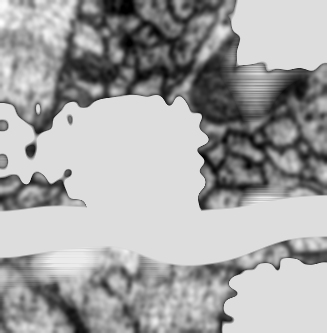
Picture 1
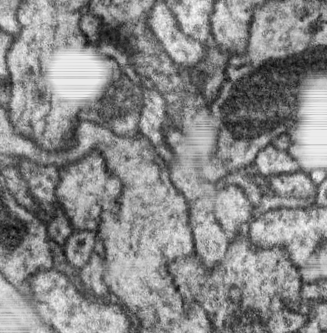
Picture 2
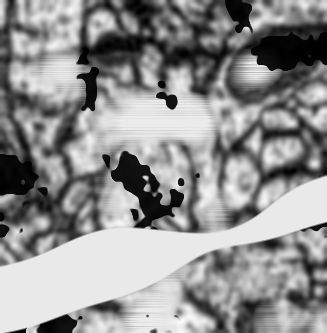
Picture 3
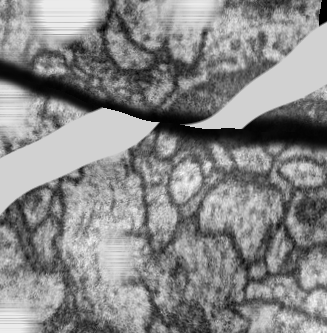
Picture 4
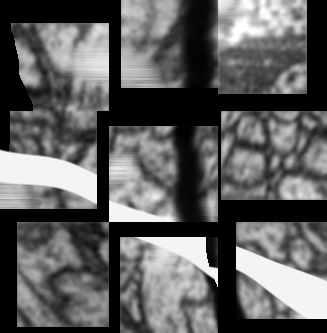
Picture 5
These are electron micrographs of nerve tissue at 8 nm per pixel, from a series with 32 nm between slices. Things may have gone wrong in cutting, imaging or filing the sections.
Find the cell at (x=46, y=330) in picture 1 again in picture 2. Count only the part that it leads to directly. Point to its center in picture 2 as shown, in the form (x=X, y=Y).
(x=93, y=326)

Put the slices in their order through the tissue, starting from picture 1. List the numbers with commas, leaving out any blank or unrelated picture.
1, 3, 5, 2, 4

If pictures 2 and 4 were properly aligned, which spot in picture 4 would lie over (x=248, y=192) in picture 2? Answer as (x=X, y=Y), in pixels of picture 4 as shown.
(x=204, y=160)

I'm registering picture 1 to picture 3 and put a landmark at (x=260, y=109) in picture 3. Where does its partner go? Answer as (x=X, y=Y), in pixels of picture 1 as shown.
(x=223, y=132)

